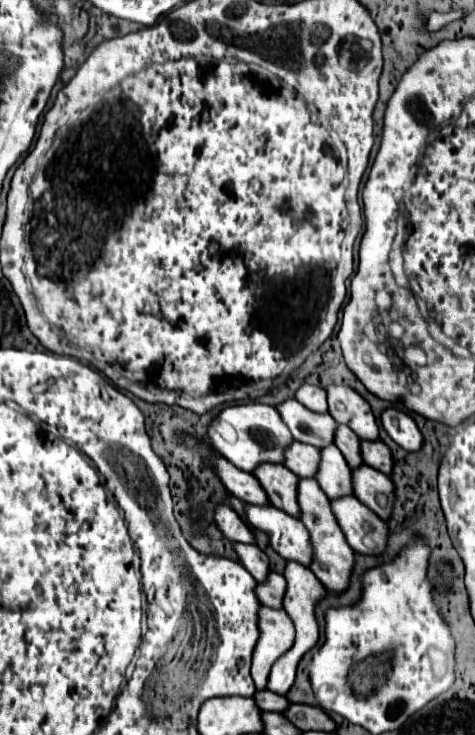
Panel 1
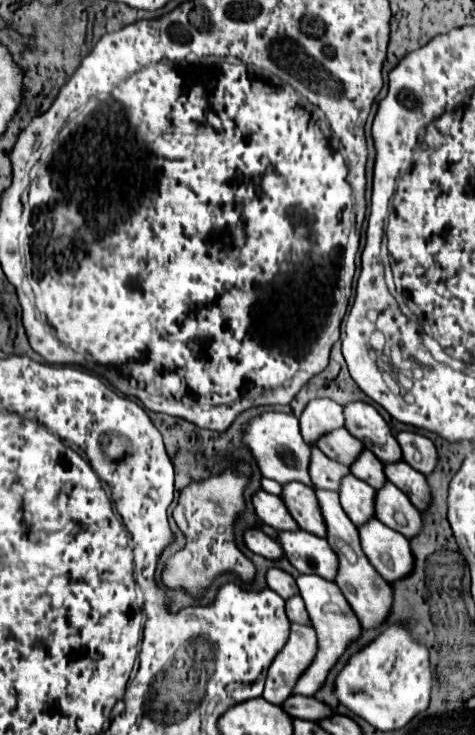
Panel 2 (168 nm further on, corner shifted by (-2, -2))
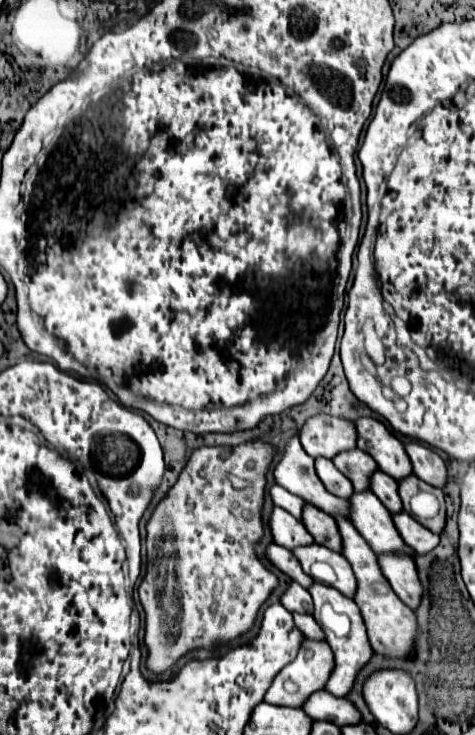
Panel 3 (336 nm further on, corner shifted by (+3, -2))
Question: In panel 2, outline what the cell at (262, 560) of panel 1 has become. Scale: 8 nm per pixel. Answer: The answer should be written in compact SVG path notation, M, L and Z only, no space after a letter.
M270 567L270 569L266 571L266 583L268 583L268 587L270 587L272 591L276 591L282 599L288 599L288 597L292 597L292 595L298 593L294 577L288 575L286 571L278 569L278 567Z

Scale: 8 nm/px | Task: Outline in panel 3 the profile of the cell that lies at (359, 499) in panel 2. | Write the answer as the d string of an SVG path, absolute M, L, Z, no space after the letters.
M371 491L355 493L349 501L355 529L365 537L365 541L377 555L381 553L407 553L409 557L417 555L403 543L395 529L391 513Z

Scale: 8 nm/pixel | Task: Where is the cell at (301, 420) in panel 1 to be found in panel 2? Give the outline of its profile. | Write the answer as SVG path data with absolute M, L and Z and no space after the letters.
M334 429L330 433L324 433L318 441L316 447L322 449L326 453L326 457L342 463L342 465L352 465L352 457L356 457L356 453L360 453L360 449L364 449L362 441L356 441L356 437L352 437L346 429Z

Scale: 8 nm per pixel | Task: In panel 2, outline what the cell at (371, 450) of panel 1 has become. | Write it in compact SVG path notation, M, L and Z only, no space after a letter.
M406 461L386 463L384 475L388 481L400 487L420 511L424 511L424 501L428 501L428 485L424 485L424 475L412 469Z

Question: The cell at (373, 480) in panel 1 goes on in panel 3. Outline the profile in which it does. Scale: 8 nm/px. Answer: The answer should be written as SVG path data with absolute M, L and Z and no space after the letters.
M399 513L399 515L393 515L393 521L395 521L395 527L399 529L403 541L411 549L415 549L417 553L421 553L421 555L429 553L429 551L433 551L439 545L439 535L431 533L429 529L425 529L411 515Z

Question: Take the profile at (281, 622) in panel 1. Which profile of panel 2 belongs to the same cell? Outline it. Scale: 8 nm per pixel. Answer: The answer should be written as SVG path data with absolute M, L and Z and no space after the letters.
M290 623L288 641L268 669L262 697L274 705L288 699L292 681L296 681L298 673L304 671L304 665L312 661L312 653L316 653L316 633L312 633L312 627Z

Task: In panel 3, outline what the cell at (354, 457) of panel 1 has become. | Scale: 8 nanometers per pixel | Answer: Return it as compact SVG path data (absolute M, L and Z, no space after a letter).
M377 471L371 477L371 491L381 499L381 503L395 515L403 511L403 503L399 497L399 485L393 477L387 477L387 473Z

